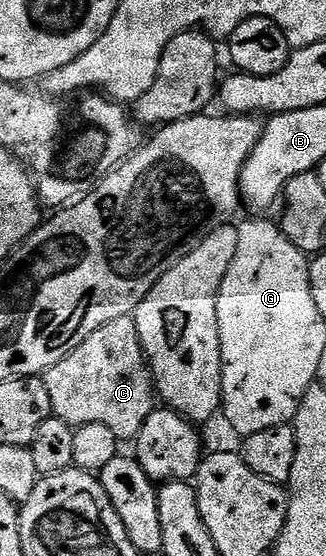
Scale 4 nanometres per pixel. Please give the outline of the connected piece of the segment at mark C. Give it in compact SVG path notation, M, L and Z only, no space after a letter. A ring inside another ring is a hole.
M133 315L112 318L112 322L100 326L100 330L92 330L92 334L88 334L80 346L73 348L64 359L56 362L56 366L45 372L44 379L53 415L71 426L100 422L100 426L108 426L108 430L112 430L112 434L116 434L122 442L137 438L144 422L156 407L154 378L150 375L150 366L142 350Z

